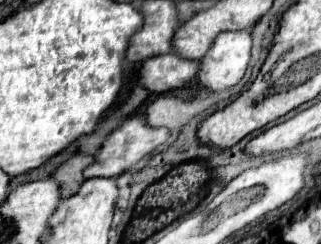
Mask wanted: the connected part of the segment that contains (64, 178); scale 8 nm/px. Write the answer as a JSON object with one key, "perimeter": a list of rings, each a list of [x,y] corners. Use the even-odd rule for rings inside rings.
{"perimeter":[[[73,154],[69,160],[65,160],[61,166],[55,168],[55,172],[51,174],[55,178],[55,182],[61,188],[61,194],[67,198],[71,194],[75,194],[79,190],[79,186],[85,182],[83,178],[83,170],[85,166],[89,166],[93,162],[93,156],[85,156],[85,154]]]}

